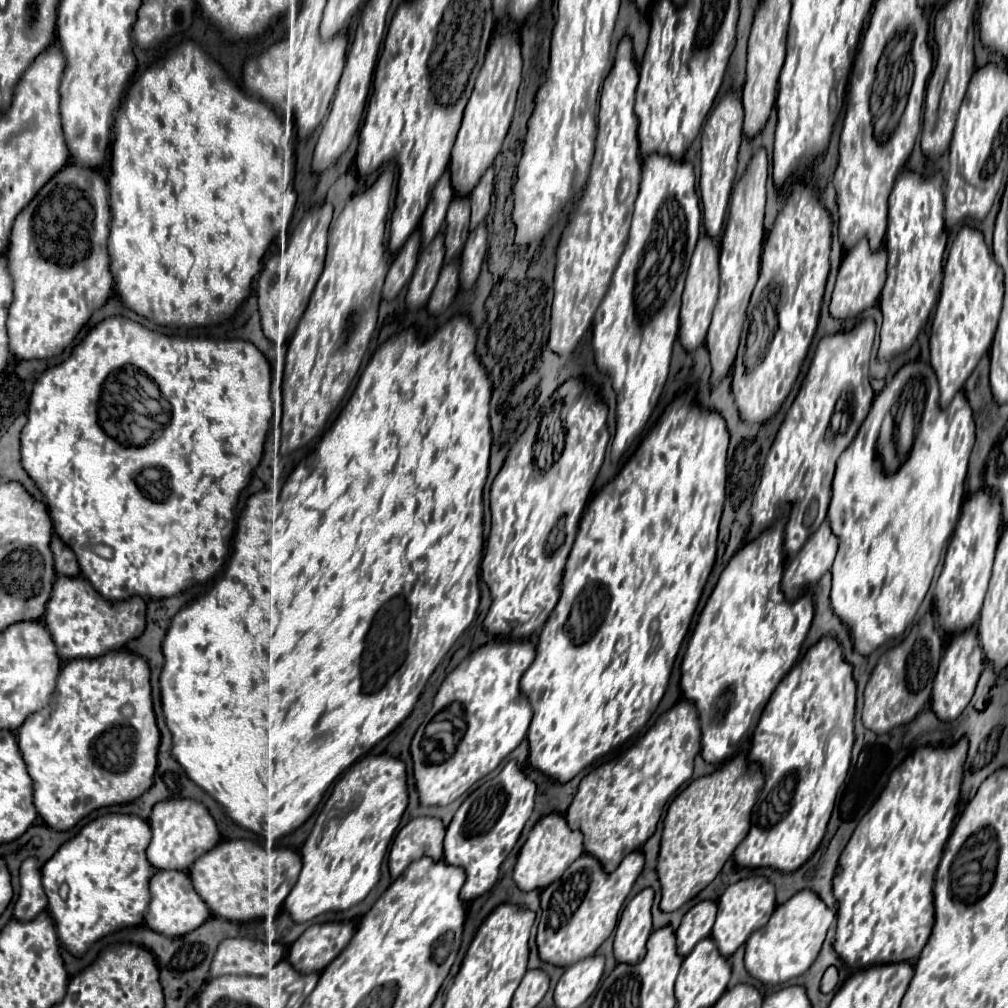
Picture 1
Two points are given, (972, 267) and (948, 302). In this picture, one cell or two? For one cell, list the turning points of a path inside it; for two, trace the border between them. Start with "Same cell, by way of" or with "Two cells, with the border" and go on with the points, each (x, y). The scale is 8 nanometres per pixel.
Same cell, by way of (958, 292), (946, 300)

